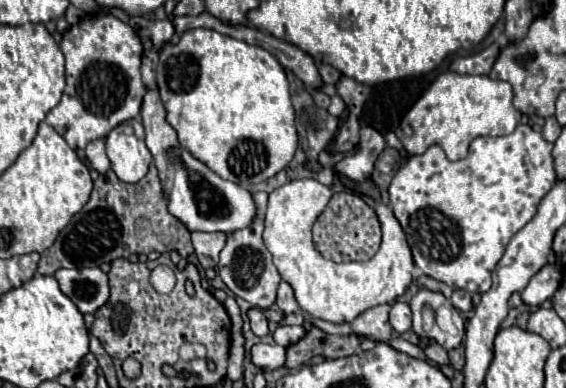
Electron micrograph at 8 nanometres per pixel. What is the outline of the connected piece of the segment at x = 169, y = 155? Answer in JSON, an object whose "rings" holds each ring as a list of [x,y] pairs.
{"rings":[[[140,16],[132,18],[130,24],[140,30],[142,34],[148,34],[154,42],[154,48],[150,52],[146,52],[144,60],[142,60],[142,78],[144,78],[144,84],[148,86],[148,92],[144,96],[144,102],[142,102],[142,122],[144,122],[144,130],[146,130],[146,146],[148,150],[152,152],[154,156],[154,164],[160,172],[160,182],[162,182],[162,192],[164,192],[164,198],[168,202],[168,210],[172,216],[176,216],[190,232],[224,232],[224,234],[232,234],[236,230],[242,230],[246,226],[250,226],[254,220],[256,220],[256,202],[252,198],[252,194],[230,182],[230,180],[222,180],[216,172],[212,172],[204,162],[200,162],[198,158],[194,158],[176,138],[176,130],[166,122],[166,110],[164,110],[164,104],[160,100],[160,94],[158,90],[154,90],[156,86],[156,78],[154,78],[154,70],[156,70],[156,64],[158,64],[158,50],[174,36],[174,26],[170,20],[144,20]]]}

